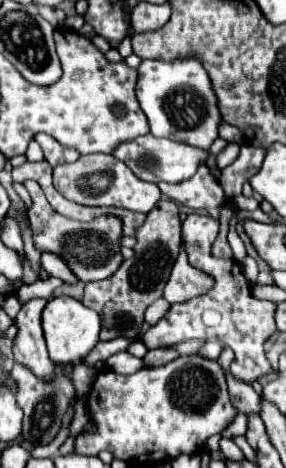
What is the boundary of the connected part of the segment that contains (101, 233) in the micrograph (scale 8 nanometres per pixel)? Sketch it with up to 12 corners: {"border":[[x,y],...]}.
{"border":[[41,185],[27,217],[39,251],[61,255],[81,281],[121,267],[123,223],[73,221],[49,207]]}

